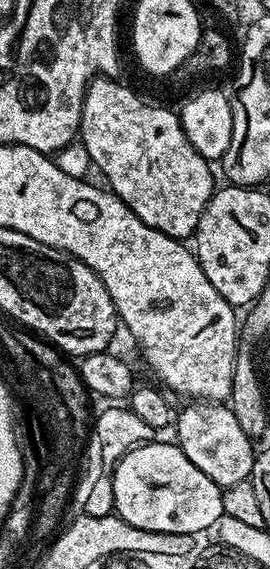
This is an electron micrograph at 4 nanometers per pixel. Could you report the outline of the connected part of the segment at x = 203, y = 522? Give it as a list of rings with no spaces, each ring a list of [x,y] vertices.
[[[153,441],[151,443],[142,443],[132,451],[127,451],[118,462],[116,462],[116,470],[112,472],[112,484],[114,485],[114,501],[116,502],[114,511],[120,518],[124,519],[130,525],[134,525],[143,531],[157,531],[158,533],[174,533],[175,535],[198,535],[208,533],[219,524],[221,515],[224,514],[222,509],[222,497],[220,496],[221,487],[214,481],[210,481],[210,477],[206,477],[206,473],[202,473],[202,469],[198,469],[198,465],[194,465],[190,461],[190,457],[186,457],[186,453],[182,453],[182,449],[175,442],[159,443]]]

